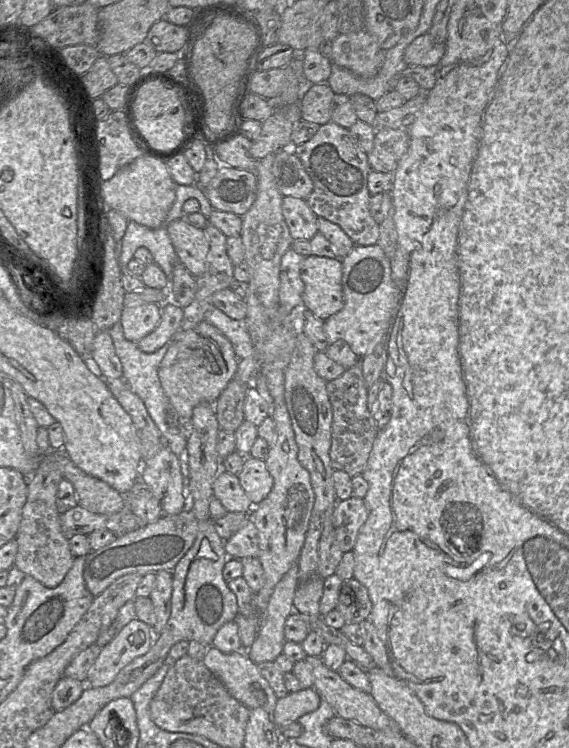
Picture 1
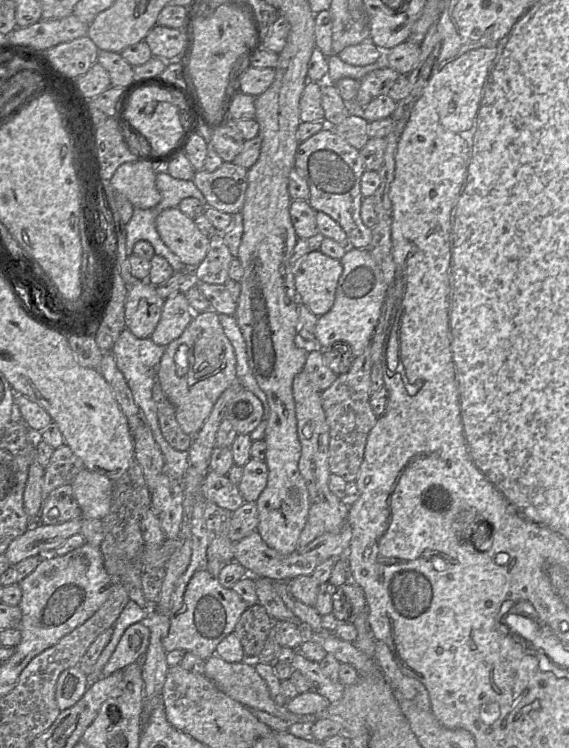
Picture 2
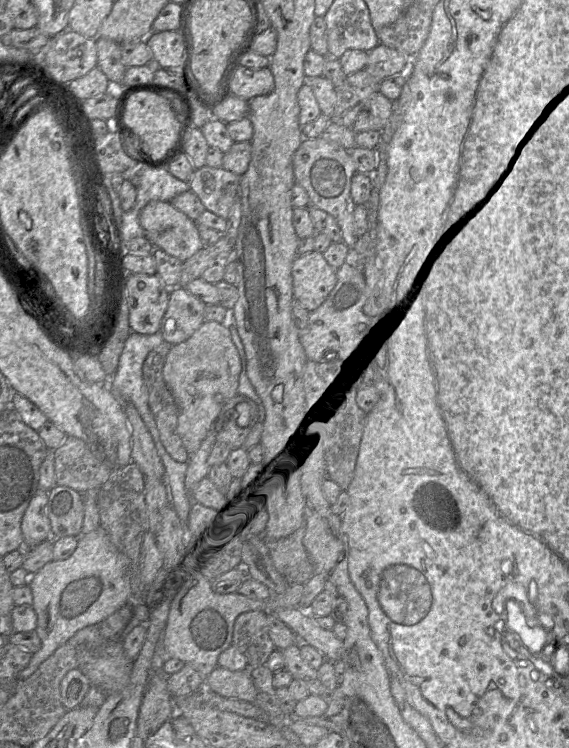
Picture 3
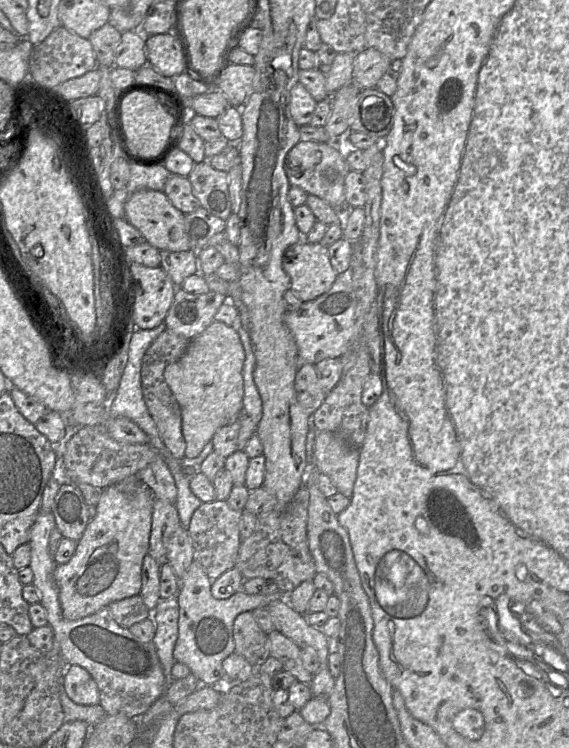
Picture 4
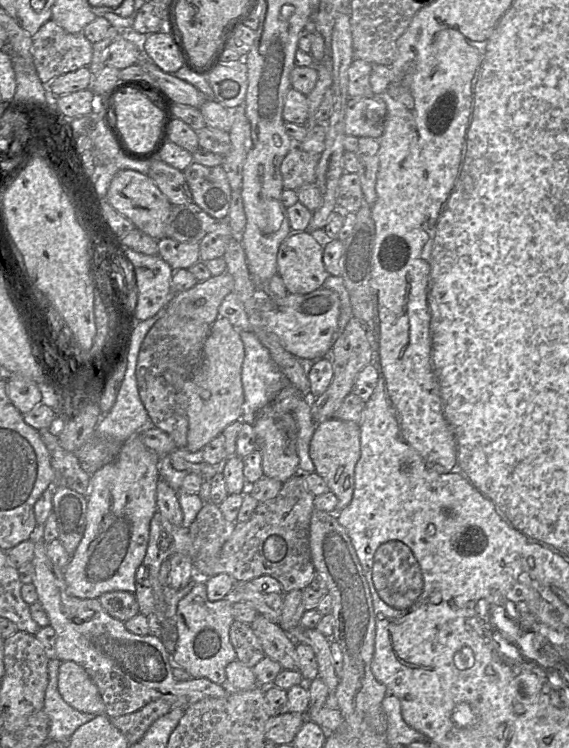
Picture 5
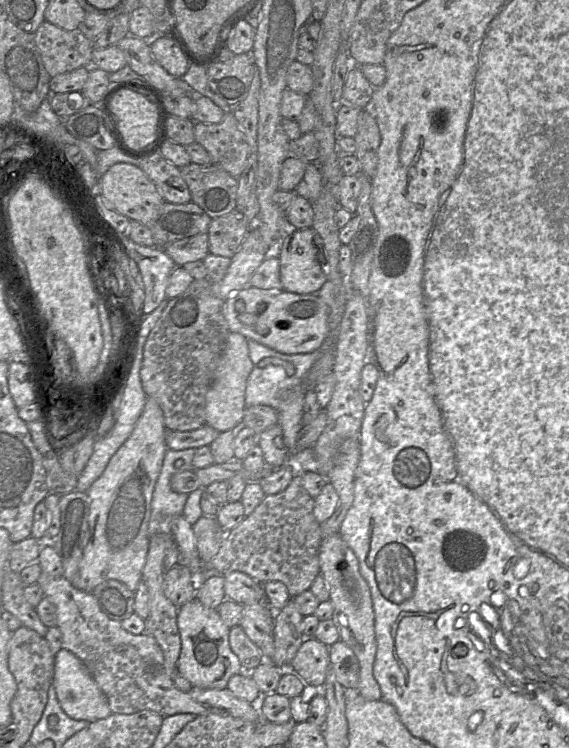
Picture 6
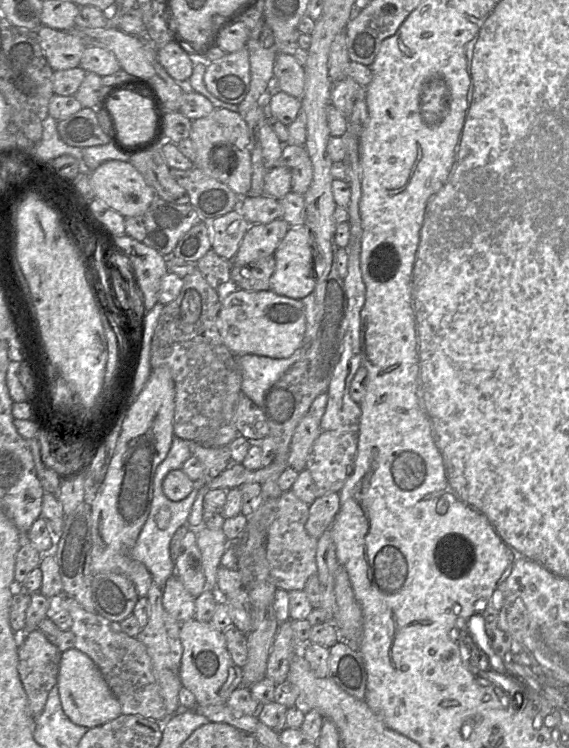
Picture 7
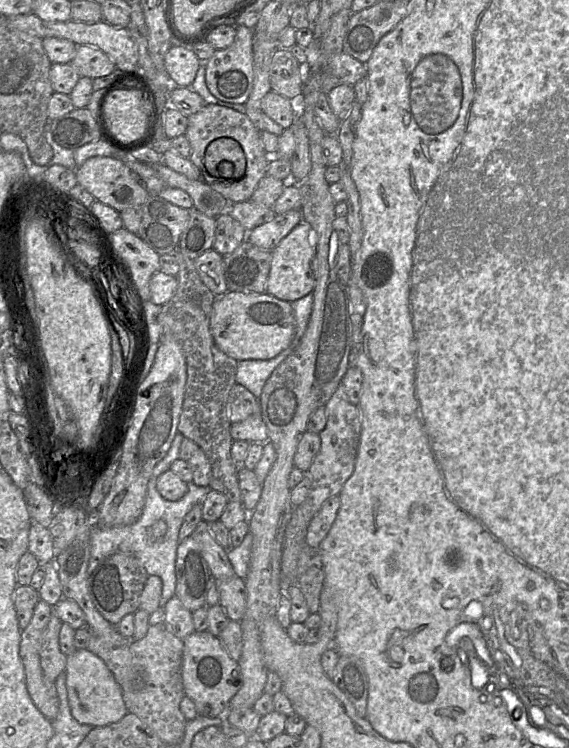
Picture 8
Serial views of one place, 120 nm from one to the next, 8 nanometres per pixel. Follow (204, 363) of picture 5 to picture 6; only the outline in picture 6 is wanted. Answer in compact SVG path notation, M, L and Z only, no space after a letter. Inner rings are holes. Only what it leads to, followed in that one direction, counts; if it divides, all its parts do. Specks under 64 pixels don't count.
M229 332L222 357L215 371L215 380L205 397L205 424L219 432L237 430L245 415L246 383L252 371L247 339L240 333Z

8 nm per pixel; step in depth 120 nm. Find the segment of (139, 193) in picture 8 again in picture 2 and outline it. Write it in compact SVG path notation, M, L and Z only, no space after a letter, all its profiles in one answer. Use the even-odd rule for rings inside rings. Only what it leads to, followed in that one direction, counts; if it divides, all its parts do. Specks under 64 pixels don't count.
M178 207L165 209L157 216L156 230L186 269L194 269L206 257L210 239Z

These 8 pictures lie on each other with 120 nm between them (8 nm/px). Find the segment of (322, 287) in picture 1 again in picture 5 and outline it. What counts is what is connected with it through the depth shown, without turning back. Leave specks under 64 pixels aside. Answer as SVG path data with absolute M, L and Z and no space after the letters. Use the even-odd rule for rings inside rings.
M292 231L280 245L277 253L277 269L289 294L304 295L316 291L330 276L323 262L326 239L319 237L321 232L323 231Z

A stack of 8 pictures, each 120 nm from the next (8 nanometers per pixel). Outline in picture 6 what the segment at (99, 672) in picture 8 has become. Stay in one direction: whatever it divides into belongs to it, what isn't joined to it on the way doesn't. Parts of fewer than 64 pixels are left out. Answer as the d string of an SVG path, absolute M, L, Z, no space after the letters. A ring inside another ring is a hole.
M67 649L55 655L53 684L63 711L74 720L94 722L111 714L108 701L83 662Z

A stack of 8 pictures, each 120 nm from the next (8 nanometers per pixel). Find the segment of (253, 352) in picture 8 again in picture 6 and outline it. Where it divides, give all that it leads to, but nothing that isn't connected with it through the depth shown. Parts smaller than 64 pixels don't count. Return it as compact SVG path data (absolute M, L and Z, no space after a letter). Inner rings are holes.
M246 286L225 300L223 315L230 332L237 332L283 354L317 350L329 336L328 306L313 294L266 291Z

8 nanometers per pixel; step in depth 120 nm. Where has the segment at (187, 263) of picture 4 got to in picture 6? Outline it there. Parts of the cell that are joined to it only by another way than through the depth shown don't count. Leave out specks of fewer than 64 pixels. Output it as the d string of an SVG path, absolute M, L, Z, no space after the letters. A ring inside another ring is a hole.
M206 232L183 238L161 249L165 251L176 266L183 266L189 262L204 260L209 254L208 234Z

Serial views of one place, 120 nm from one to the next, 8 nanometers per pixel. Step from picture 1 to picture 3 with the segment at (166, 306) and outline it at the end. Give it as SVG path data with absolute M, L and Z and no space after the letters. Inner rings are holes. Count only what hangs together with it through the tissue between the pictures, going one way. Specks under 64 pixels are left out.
M185 287L171 288L168 307L159 330L163 340L176 345L190 338L205 321L205 305Z

